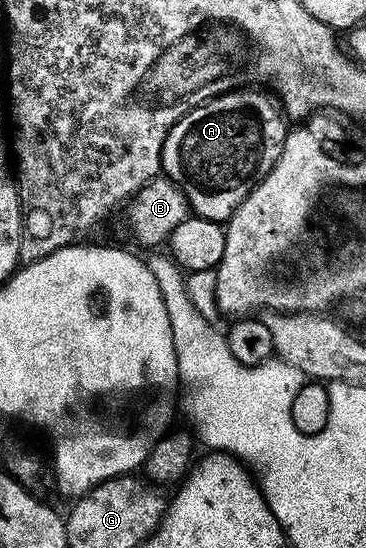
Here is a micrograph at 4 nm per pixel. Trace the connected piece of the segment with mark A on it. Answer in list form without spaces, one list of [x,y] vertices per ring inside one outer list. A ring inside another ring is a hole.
[[[232,90],[219,94],[215,98],[210,98],[209,101],[202,102],[201,105],[185,113],[167,132],[167,136],[163,140],[163,152],[161,153],[161,174],[184,189],[185,199],[189,201],[190,211],[198,218],[206,218],[212,222],[222,224],[228,222],[229,217],[243,204],[245,197],[253,191],[253,187],[264,178],[267,172],[271,172],[271,168],[277,163],[279,156],[283,152],[283,144],[287,133],[287,125],[285,126],[285,122],[287,123],[286,115],[272,97],[269,99],[261,90]]]

